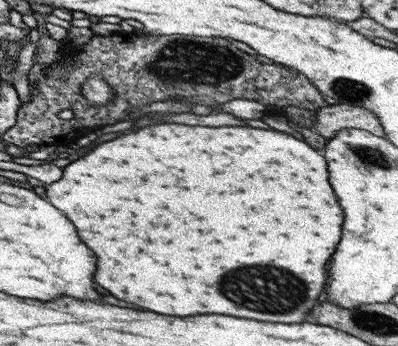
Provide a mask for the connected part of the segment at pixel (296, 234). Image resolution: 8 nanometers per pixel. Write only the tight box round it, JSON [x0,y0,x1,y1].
[44,123,344,323]

